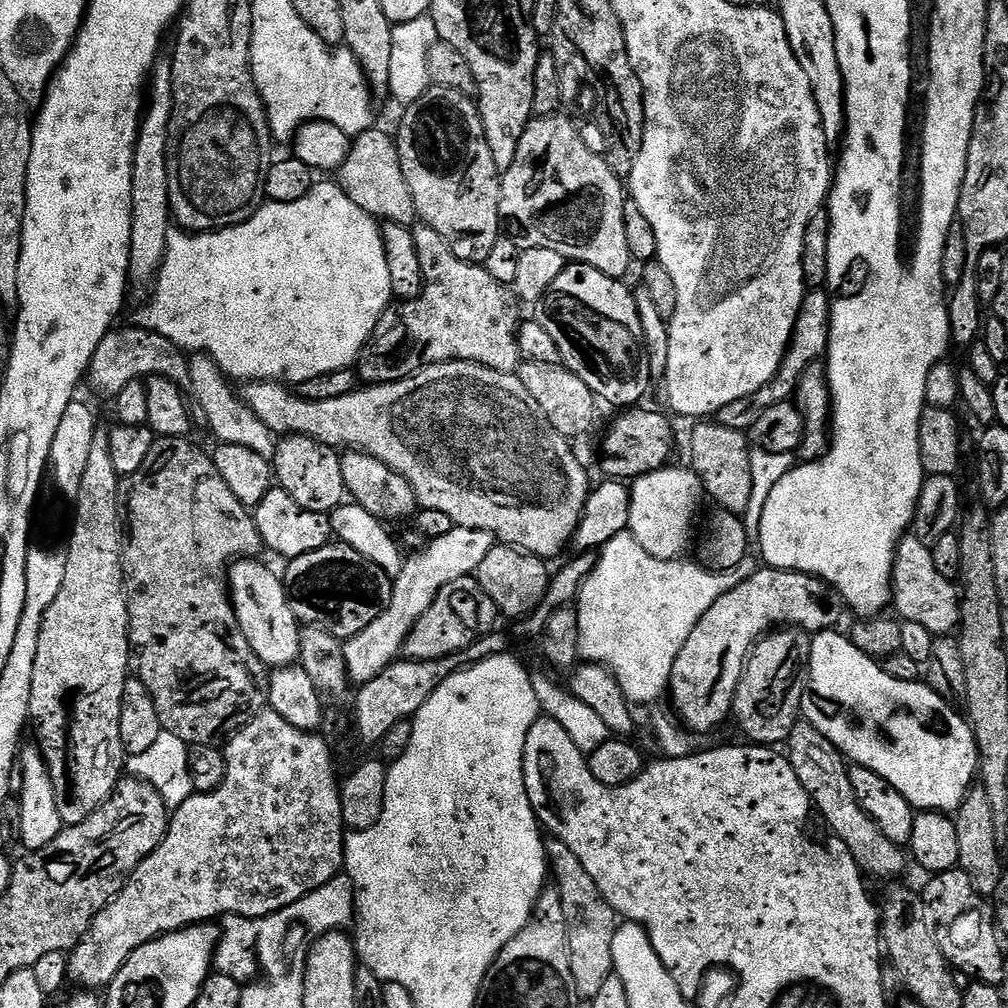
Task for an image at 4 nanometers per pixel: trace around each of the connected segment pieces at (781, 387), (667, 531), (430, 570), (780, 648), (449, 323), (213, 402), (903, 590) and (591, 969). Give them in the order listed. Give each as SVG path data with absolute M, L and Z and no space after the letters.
M824 288L805 291L804 301L792 331L792 341L788 343L788 349L782 358L782 366L778 366L778 374L774 374L774 378L770 378L766 386L754 390L754 394L738 398L738 402L730 402L730 406L722 406L722 410L718 413L718 423L730 426L730 430L747 433L754 426L754 422L758 422L758 418L762 418L766 410L770 410L770 406L789 403L796 395L802 374L806 374L810 365L817 363L827 353L831 329L830 300L827 291Z
M665 466L631 481L630 522L628 531L644 550L659 560L679 560L692 540L692 523L700 508L702 485L695 472Z
M452 527L450 534L442 534L442 538L428 540L417 556L409 555L404 561L404 568L395 577L392 586L392 602L381 616L374 618L362 634L343 641L344 654L348 668L348 679L355 685L362 685L376 677L378 673L392 664L404 651L404 643L414 630L418 618L430 610L434 598L450 582L463 576L472 576L482 566L482 558L490 554L498 541L486 530L470 530L469 528Z
M791 626L769 631L756 641L732 703L732 716L744 731L745 741L761 746L780 746L787 741L790 730L802 716L800 693L806 684L811 649L812 636Z
M423 222L412 228L414 246L422 258L424 271L424 291L415 300L397 303L394 310L384 313L376 333L368 341L358 361L358 376L365 385L389 384L398 382L429 364L444 364L447 360L469 360L471 364L481 364L499 372L515 373L522 363L516 333L522 323L522 305L511 287L490 274L481 265L459 260L450 246L430 226Z
M196 354L189 359L188 369L190 370L188 379L190 392L192 388L201 410L204 411L205 418L208 419L209 426L212 427L213 434L217 436L215 439L221 444L246 446L246 450L254 450L254 454L275 457L277 433L272 432L270 426L266 426L266 422L262 422L262 418L254 414L254 410L250 410L250 406L237 389L236 392L232 389L233 381L225 376L218 362L210 355Z
M914 534L905 535L896 547L896 560L892 563L892 604L901 621L918 622L932 636L950 636L960 627L961 589L953 581L942 578L938 566L934 566L931 547Z
M555 838L546 844L547 860L554 887L562 898L562 914L566 914L568 923L568 945L570 946L570 974L574 978L577 997L581 1001L590 1002L602 982L614 974L612 967L612 951L614 950L614 934L618 927L618 917L615 910L602 898L598 886L594 886L594 878L586 874L582 862L566 846L566 842Z

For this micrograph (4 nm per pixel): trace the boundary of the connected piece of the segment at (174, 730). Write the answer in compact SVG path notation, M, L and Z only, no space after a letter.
M161 436L153 443L146 462L130 478L132 493L126 496L126 547L124 550L124 574L128 594L128 647L134 661L135 675L150 690L154 698L154 706L158 710L161 729L178 738L189 746L193 744L219 745L232 737L239 728L244 728L259 712L266 708L266 684L258 673L252 669L254 657L246 642L246 634L242 634L242 626L238 626L236 611L232 608L232 598L228 586L228 570L237 558L256 558L262 552L260 531L256 529L253 513L244 507L238 498L234 498L234 490L226 486L226 478L218 472L218 466L211 455L203 452L188 436L170 438Z

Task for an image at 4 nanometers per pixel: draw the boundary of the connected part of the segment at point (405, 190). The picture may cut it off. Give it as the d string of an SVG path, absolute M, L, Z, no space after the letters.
M379 126L370 127L353 139L350 154L338 170L338 183L350 202L358 206L358 210L366 210L366 214L377 221L393 220L409 226L417 223L414 194L410 194L410 186L406 186L406 174L402 174L398 146L395 139L387 136Z

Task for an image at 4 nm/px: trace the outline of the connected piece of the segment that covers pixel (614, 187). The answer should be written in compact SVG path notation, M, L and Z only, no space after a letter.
M538 116L526 126L522 142L518 142L518 155L514 166L502 174L500 182L500 218L507 235L520 249L541 248L558 250L565 261L594 266L615 280L627 277L628 267L634 264L630 246L626 246L624 202L626 188L621 177L614 174L607 159L600 156L580 137L580 132L564 117Z

